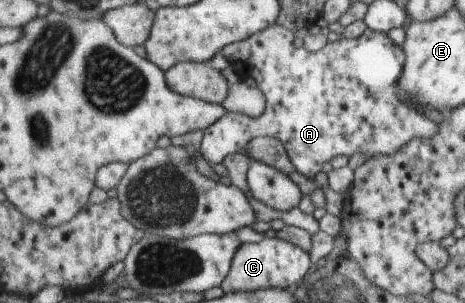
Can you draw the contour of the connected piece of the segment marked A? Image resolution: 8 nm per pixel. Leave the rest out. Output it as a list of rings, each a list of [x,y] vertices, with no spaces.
[[[275,23],[265,30],[251,35],[249,39],[230,44],[229,47],[223,48],[223,54],[227,57],[231,66],[237,69],[237,72],[242,76],[243,80],[246,80],[248,77],[253,77],[257,81],[257,87],[259,87],[266,96],[266,109],[263,111],[263,114],[257,116],[257,118],[251,118],[251,116],[241,114],[240,112],[237,112],[237,114],[235,114],[235,112],[226,112],[223,118],[219,118],[215,124],[208,126],[203,131],[203,139],[200,145],[201,152],[209,163],[221,163],[227,155],[243,151],[251,141],[258,137],[275,137],[284,144],[290,161],[295,165],[298,172],[305,174],[305,176],[315,177],[318,172],[321,171],[321,168],[323,168],[323,164],[329,162],[332,158],[335,158],[335,156],[343,156],[344,154],[350,157],[352,154],[355,154],[355,152],[363,152],[363,154],[367,154],[367,158],[374,157],[375,155],[388,155],[397,151],[399,147],[405,146],[415,137],[432,137],[438,131],[437,123],[420,115],[420,113],[414,109],[412,102],[409,99],[404,99],[400,95],[399,80],[401,80],[404,72],[406,53],[401,45],[399,46],[393,43],[384,32],[377,32],[367,28],[360,37],[348,39],[342,36],[340,40],[328,42],[325,47],[317,52],[309,52],[304,47],[295,47],[293,45],[293,39],[296,34],[297,33],[291,29]]]

